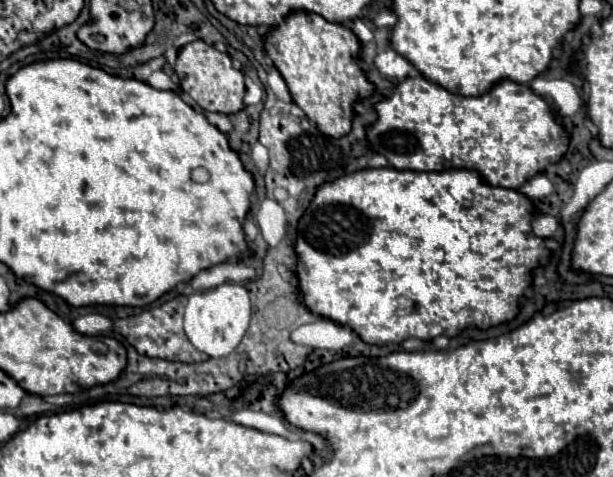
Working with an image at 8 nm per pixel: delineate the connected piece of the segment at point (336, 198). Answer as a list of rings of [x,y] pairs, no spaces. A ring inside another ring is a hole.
[[[394,167],[382,169],[362,169],[350,175],[342,175],[330,183],[324,183],[316,189],[314,199],[306,209],[306,217],[302,215],[298,221],[298,235],[296,235],[296,279],[298,279],[298,295],[302,303],[316,315],[324,319],[332,319],[344,327],[350,327],[364,343],[400,343],[404,339],[434,339],[438,335],[452,337],[456,329],[464,329],[466,325],[476,325],[480,329],[488,329],[500,323],[514,319],[518,313],[518,299],[520,287],[522,295],[528,285],[532,285],[532,269],[538,267],[542,257],[548,257],[548,249],[544,247],[544,239],[532,235],[532,217],[530,217],[532,203],[528,197],[514,189],[490,187],[482,181],[482,177],[468,169],[448,169],[448,171],[398,171]]]

